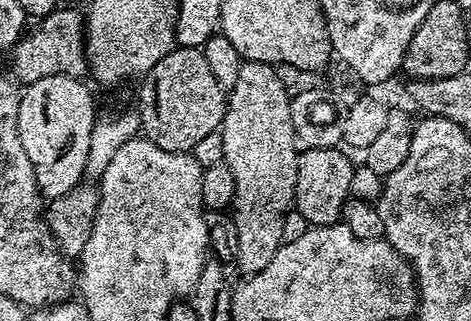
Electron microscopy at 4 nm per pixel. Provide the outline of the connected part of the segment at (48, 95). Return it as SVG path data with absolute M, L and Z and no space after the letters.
M67 74L44 76L21 91L18 127L20 144L28 152L38 191L43 199L59 198L76 188L86 178L88 144L92 144L94 94L82 78Z

